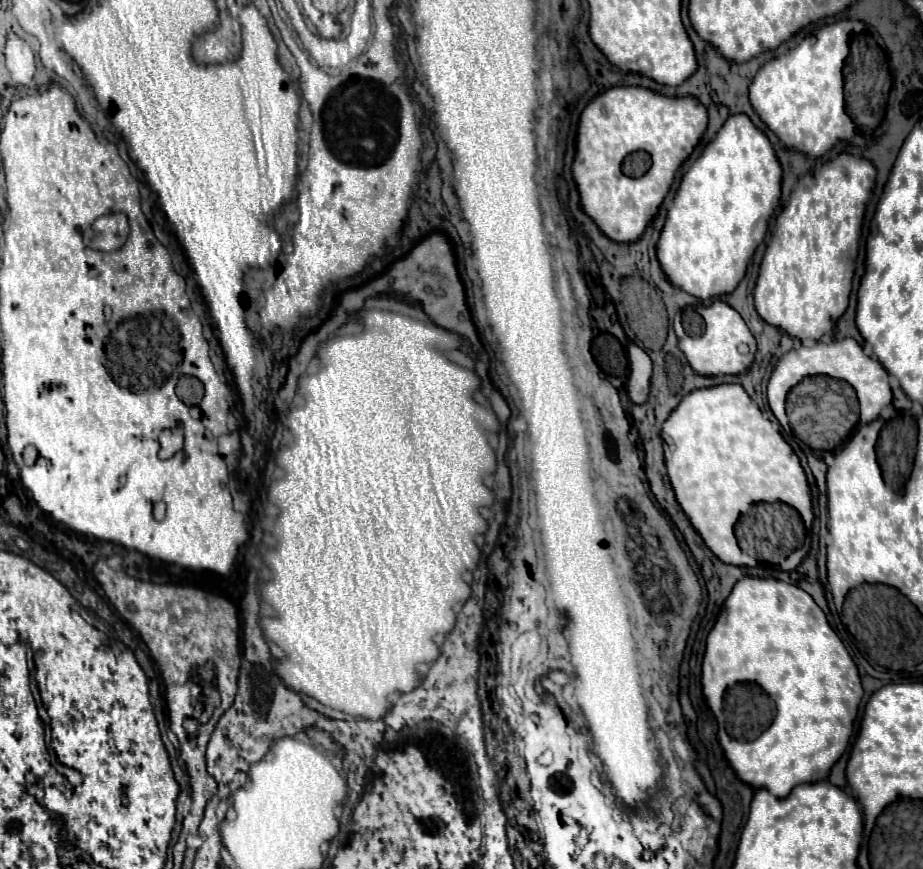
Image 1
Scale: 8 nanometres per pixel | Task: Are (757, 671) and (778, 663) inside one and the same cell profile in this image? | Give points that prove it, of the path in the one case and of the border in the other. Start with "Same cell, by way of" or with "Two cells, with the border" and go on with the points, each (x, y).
Same cell, by way of (767, 666)

